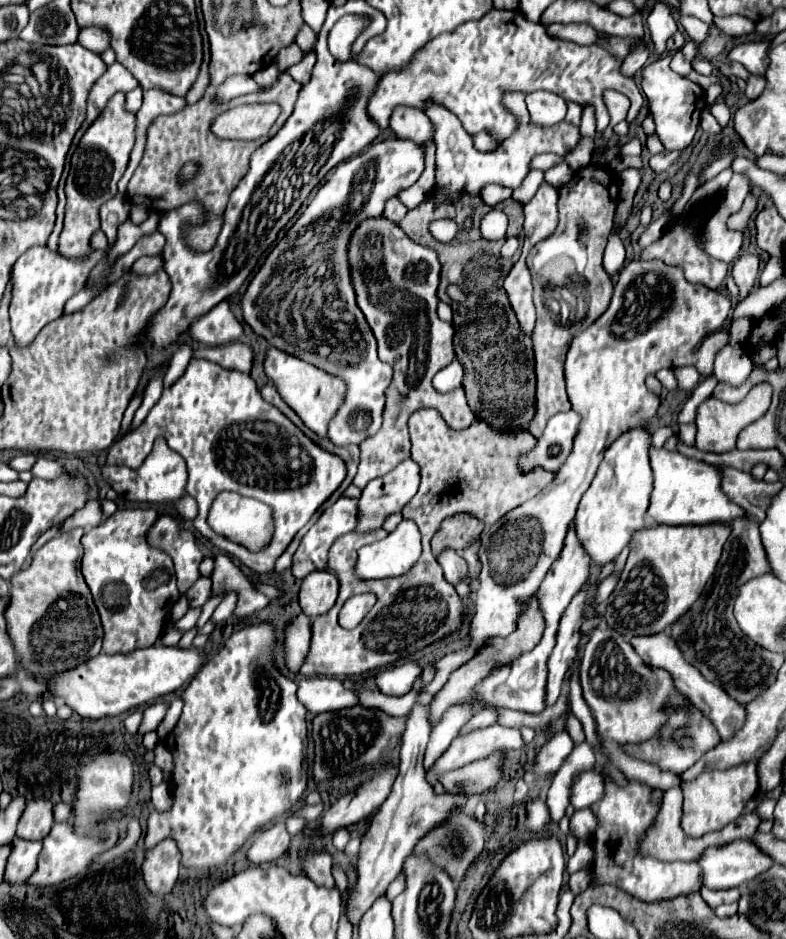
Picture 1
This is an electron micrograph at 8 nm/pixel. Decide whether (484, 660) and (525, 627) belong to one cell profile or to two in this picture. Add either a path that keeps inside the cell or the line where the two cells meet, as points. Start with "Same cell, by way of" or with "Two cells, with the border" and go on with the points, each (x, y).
Same cell, by way of (507, 649)

